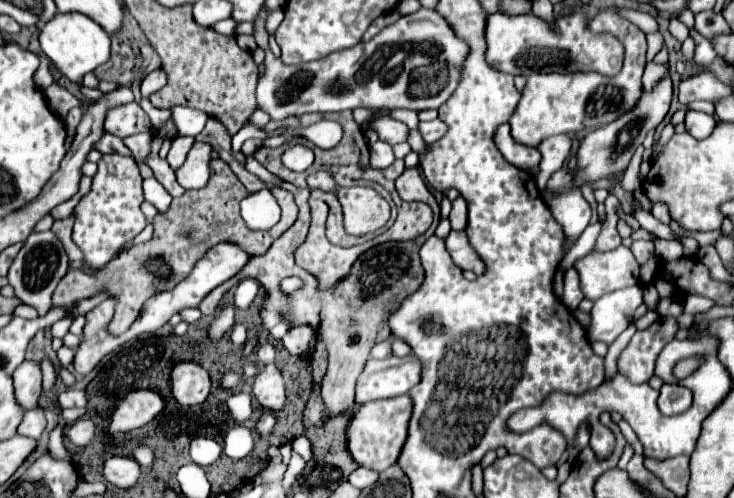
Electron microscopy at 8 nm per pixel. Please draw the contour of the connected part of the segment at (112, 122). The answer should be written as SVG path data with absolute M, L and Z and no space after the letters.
M128 103L124 107L116 107L112 113L106 115L106 131L124 139L128 135L144 133L152 129L148 115L142 111L138 103Z

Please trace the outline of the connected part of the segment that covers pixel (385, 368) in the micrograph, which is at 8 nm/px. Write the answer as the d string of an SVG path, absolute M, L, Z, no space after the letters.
M414 355L408 357L388 357L388 359L368 359L364 371L356 381L356 403L362 405L374 399L388 399L408 393L416 383L420 383L420 361Z

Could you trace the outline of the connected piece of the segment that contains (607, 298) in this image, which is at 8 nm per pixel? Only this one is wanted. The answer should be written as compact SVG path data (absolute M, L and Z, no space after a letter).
M632 285L620 291L602 295L592 307L592 325L588 329L590 341L612 343L634 319L634 311L642 305L642 287Z

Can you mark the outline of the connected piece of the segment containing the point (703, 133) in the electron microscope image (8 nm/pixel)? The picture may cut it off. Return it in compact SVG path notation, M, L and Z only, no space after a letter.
M688 111L686 113L686 131L696 137L696 139L704 139L712 133L712 129L716 127L716 121L712 115L706 115L706 113L700 113L700 111Z

